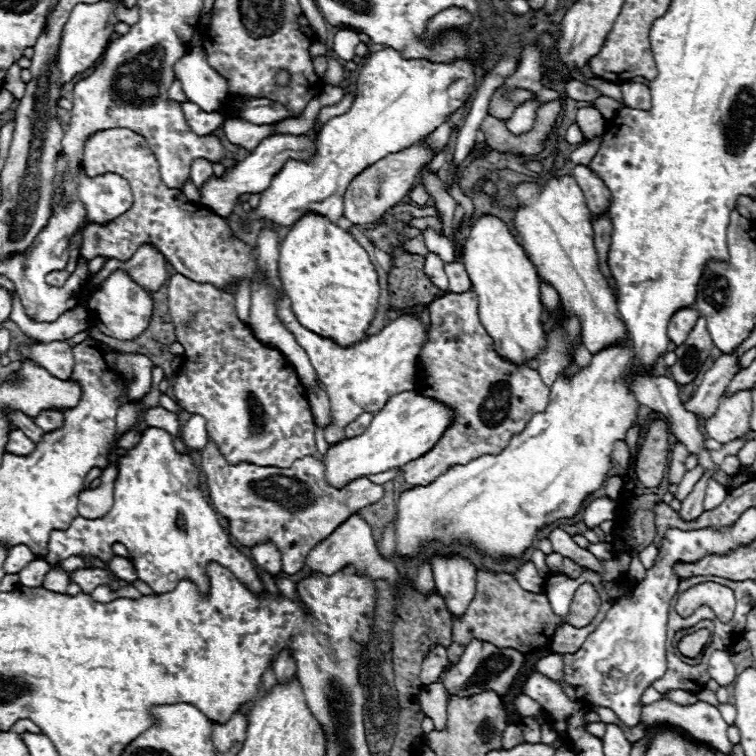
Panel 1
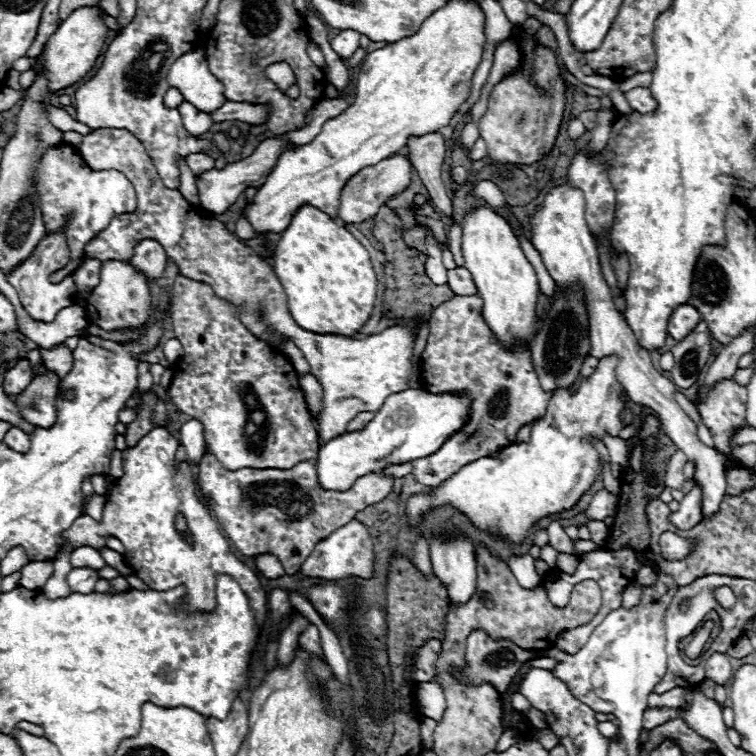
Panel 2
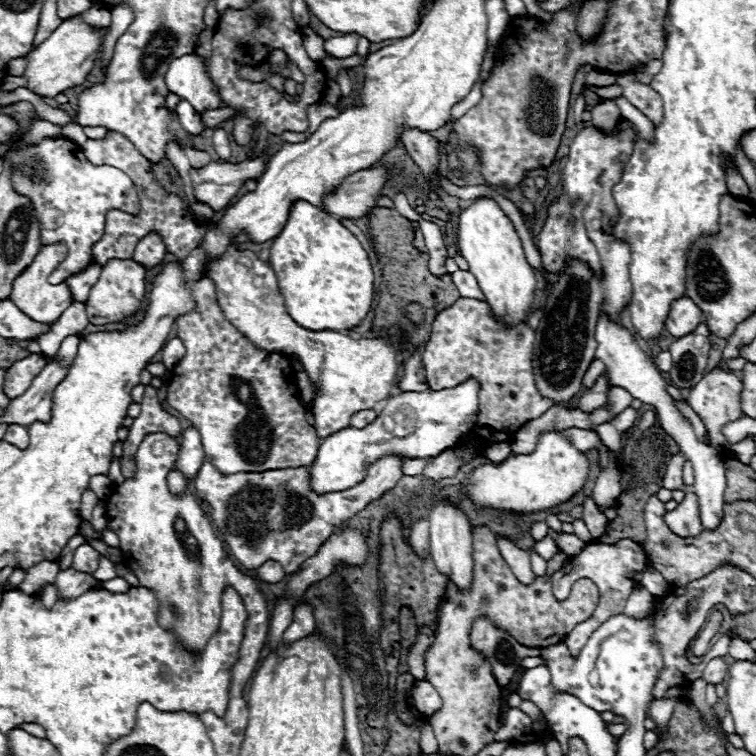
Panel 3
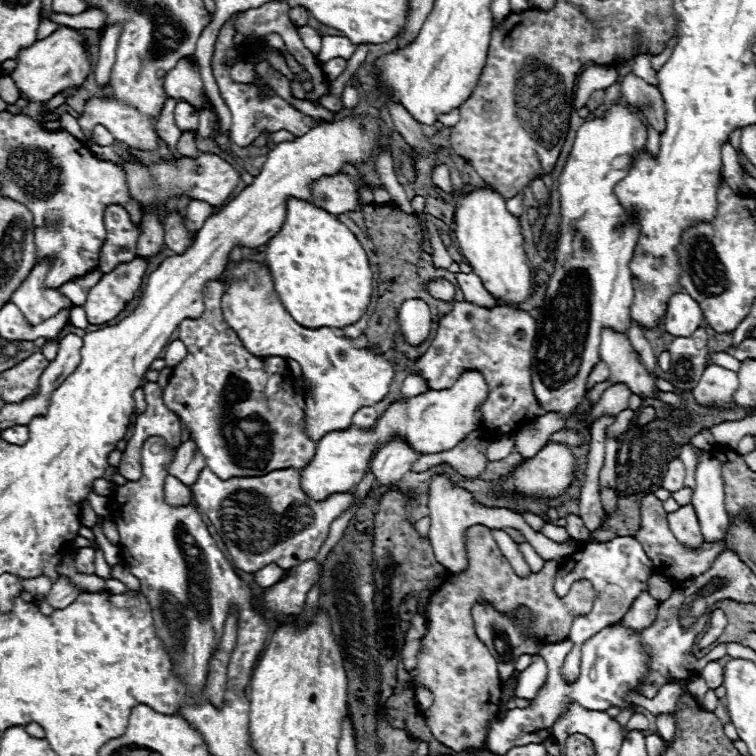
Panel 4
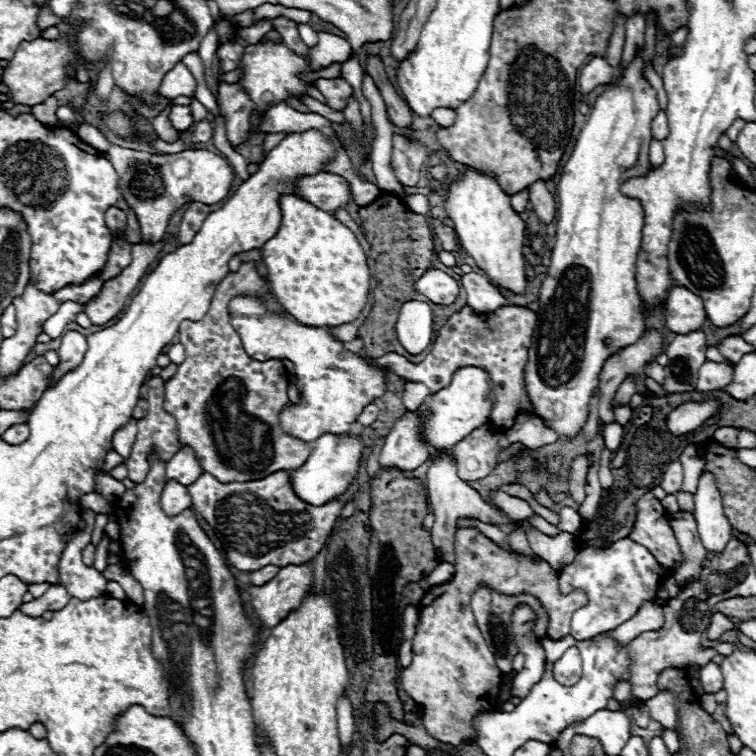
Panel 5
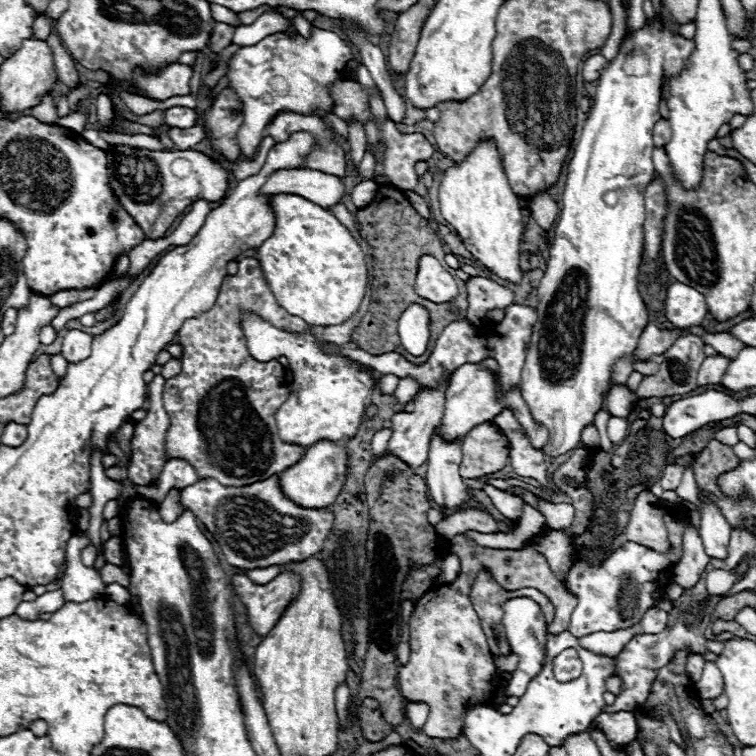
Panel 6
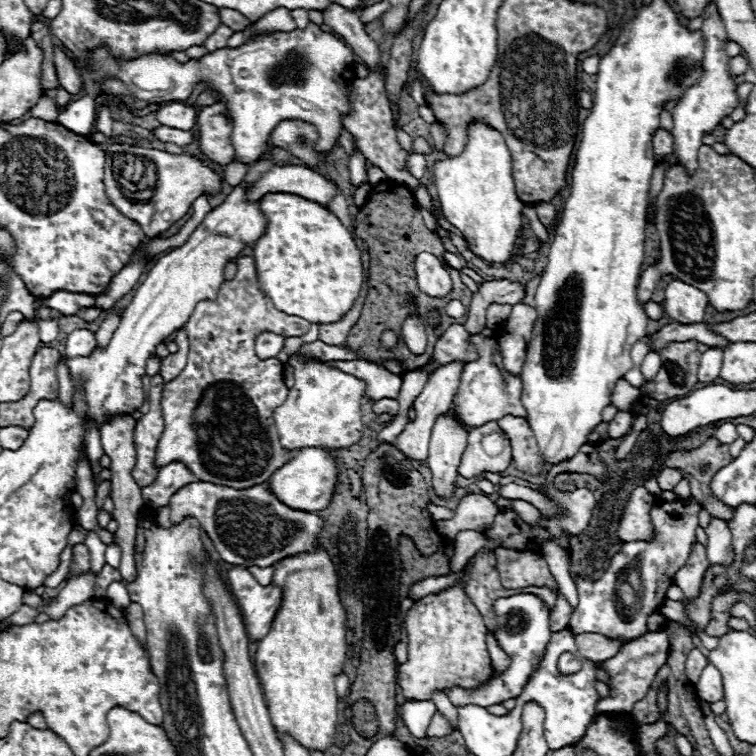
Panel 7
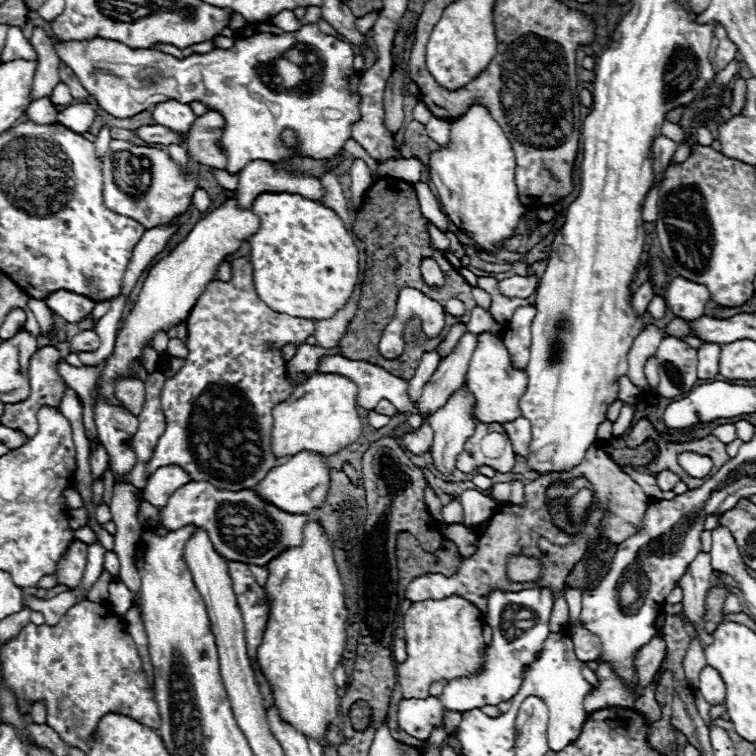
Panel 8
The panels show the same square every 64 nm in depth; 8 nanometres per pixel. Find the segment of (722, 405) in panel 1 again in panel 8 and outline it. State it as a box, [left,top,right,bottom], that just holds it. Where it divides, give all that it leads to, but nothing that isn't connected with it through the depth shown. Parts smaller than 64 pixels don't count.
[698,342,720,378]

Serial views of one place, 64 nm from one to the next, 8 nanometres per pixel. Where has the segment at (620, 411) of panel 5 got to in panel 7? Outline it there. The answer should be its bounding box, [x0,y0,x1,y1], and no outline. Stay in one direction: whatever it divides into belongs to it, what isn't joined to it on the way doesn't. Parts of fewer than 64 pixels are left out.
[612,378,640,410]

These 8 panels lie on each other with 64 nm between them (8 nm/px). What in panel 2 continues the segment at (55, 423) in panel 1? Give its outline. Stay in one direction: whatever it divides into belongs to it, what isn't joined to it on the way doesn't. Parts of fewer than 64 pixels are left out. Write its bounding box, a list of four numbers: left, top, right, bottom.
[14,370,60,428]

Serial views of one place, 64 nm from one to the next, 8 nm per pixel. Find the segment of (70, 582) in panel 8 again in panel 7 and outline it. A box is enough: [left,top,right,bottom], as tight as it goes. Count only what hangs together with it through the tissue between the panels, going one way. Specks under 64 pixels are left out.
[68,544,90,576]

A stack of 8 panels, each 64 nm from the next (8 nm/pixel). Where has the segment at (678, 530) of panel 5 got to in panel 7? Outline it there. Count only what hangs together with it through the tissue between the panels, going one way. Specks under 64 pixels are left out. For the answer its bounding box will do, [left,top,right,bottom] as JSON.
[674,544,710,598]

